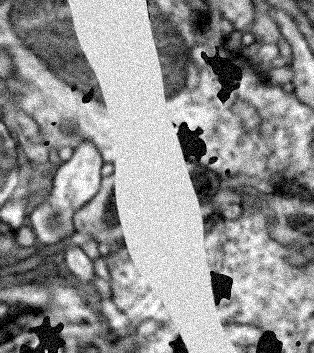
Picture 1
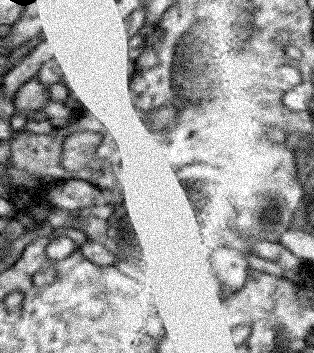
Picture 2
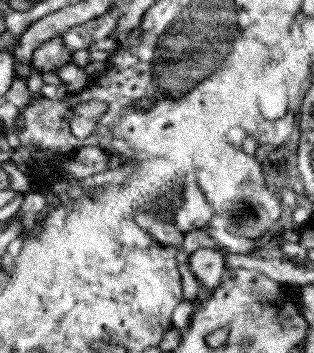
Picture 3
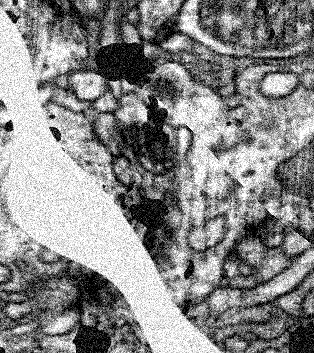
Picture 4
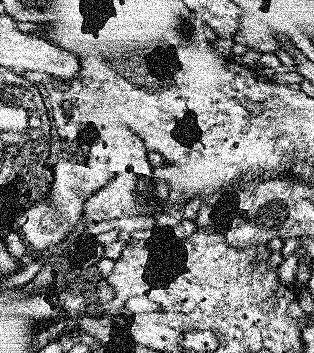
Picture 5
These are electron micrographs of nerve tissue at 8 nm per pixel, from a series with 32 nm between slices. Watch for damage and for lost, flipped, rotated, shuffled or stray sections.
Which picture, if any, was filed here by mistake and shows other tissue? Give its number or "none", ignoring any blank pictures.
none

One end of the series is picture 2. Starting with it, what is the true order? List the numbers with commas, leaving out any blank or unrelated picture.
2, 3, 4, 1, 5

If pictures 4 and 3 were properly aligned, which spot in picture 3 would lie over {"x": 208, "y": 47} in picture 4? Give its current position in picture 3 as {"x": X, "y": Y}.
{"x": 303, "y": 179}

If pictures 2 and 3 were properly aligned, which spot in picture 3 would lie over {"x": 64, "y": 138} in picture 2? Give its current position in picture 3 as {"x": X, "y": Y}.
{"x": 76, "y": 106}

